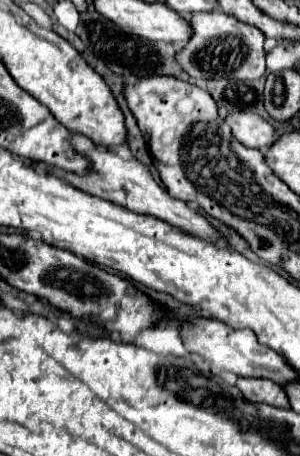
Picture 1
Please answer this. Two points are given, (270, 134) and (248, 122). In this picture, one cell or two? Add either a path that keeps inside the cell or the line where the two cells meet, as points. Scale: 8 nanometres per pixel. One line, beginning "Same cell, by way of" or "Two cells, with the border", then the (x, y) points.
Same cell, by way of (259, 124)

